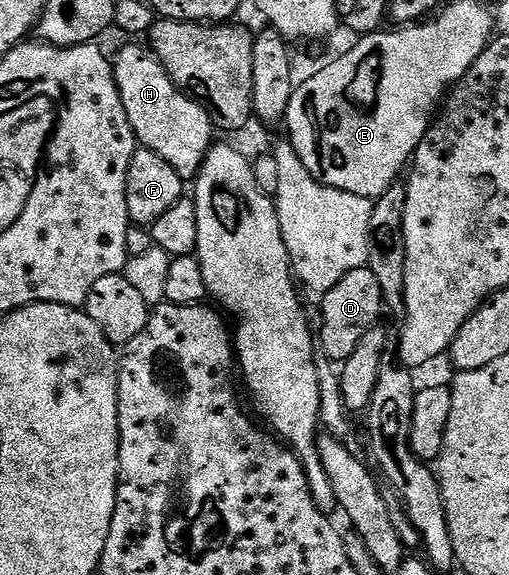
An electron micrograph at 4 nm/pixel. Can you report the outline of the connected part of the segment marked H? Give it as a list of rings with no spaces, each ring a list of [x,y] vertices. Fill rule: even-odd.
[[[142,43],[126,44],[130,45],[113,54],[112,64],[116,87],[120,91],[124,111],[128,111],[128,123],[132,123],[134,137],[141,148],[156,151],[160,159],[176,170],[176,175],[183,179],[197,178],[216,136],[208,111],[174,86],[153,49]]]

